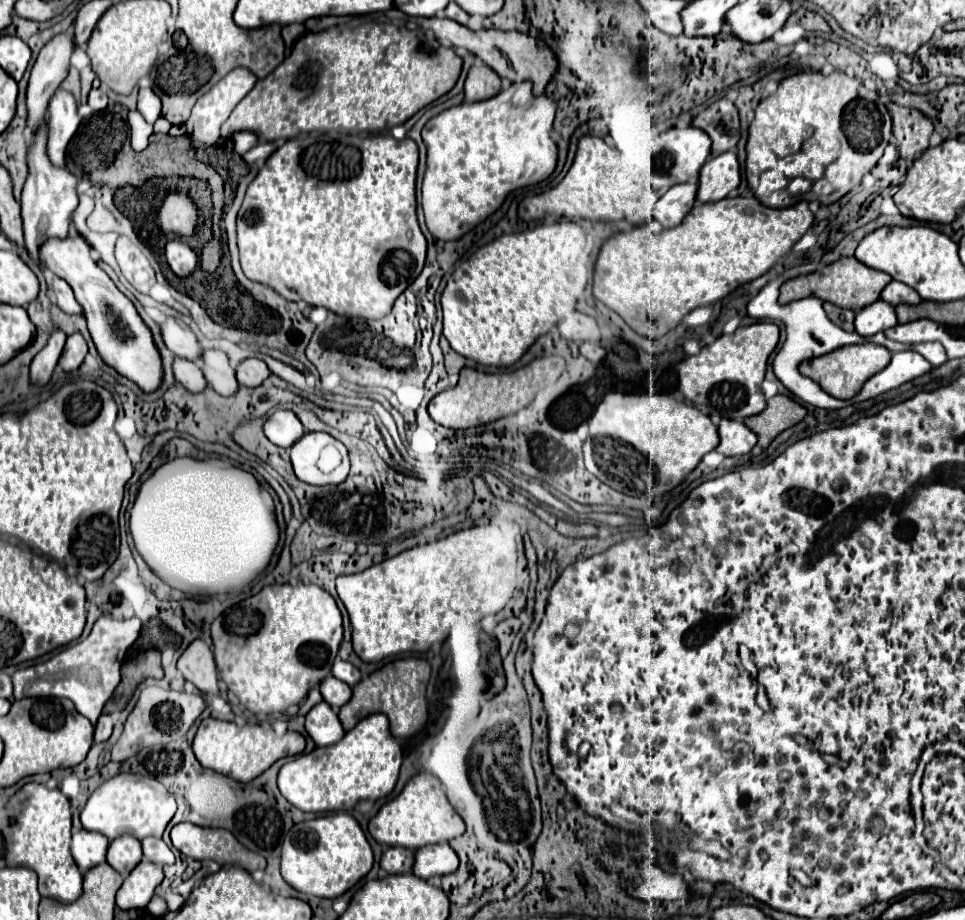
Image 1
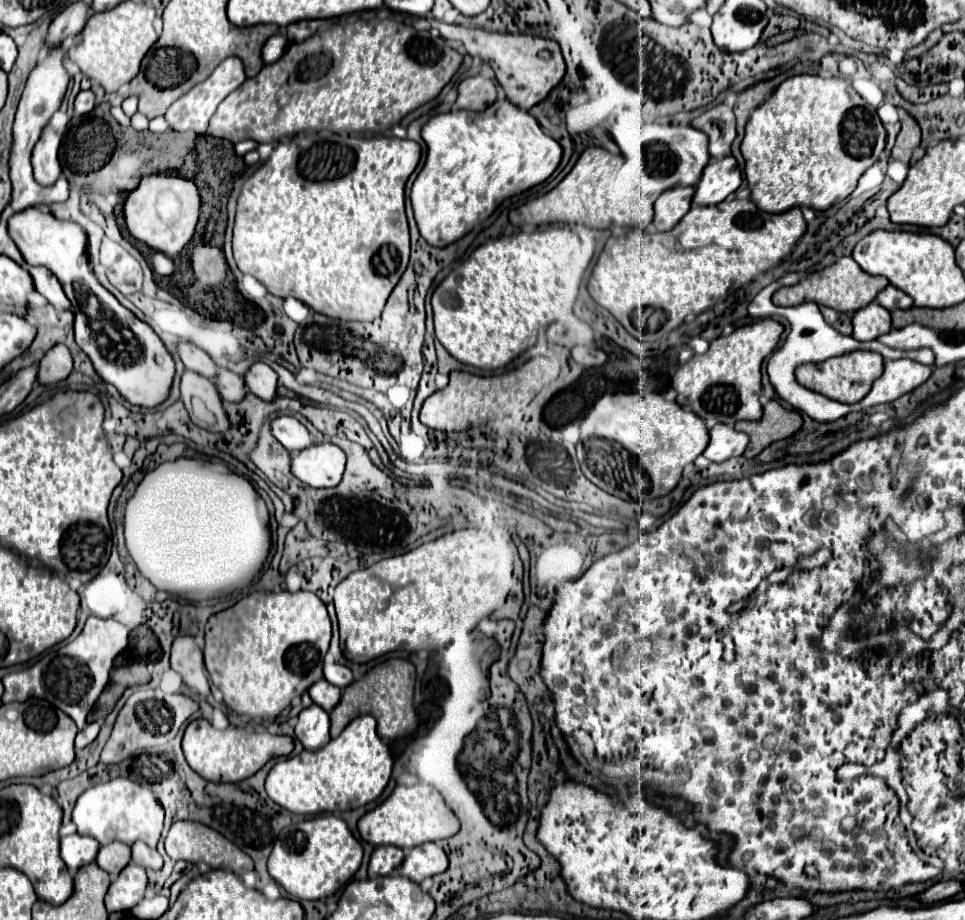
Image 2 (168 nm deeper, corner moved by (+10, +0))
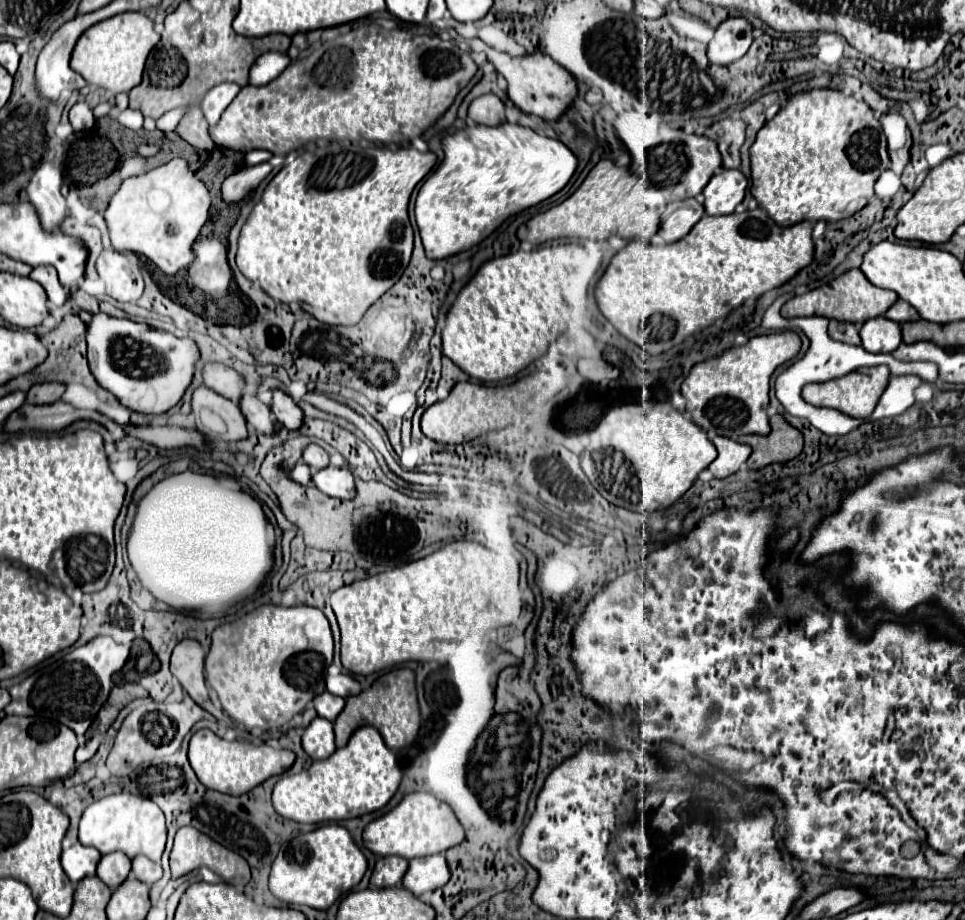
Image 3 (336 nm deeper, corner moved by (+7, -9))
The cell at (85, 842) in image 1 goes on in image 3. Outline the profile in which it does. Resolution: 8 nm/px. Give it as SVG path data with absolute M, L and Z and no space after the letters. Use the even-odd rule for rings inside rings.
M75 843L73 847L61 853L61 865L73 883L81 881L83 877L95 875L99 859L101 859L101 853L97 849L85 847L81 843Z

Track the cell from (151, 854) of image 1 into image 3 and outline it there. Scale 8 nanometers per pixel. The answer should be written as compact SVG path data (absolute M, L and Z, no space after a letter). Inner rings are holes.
M139 855L139 857L133 859L133 875L135 875L139 881L151 885L151 883L155 883L155 881L161 879L163 869L161 869L159 863L153 863L151 859Z

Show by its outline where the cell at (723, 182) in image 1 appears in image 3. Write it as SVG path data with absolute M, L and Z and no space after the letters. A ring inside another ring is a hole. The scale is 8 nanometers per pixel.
M719 169L707 187L705 195L705 213L707 215L727 215L743 201L747 189L747 179L739 169Z

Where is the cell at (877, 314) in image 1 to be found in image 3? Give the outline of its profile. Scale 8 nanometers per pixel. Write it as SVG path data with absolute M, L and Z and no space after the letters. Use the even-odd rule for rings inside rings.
M887 317L869 319L861 327L861 341L869 353L891 353L901 343L901 325Z

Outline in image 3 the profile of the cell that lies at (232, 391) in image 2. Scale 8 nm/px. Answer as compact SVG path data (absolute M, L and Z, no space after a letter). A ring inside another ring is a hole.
M243 395L239 399L239 409L245 417L245 421L255 427L257 431L271 435L273 433L273 421L271 421L271 409L269 405L261 403L255 395Z

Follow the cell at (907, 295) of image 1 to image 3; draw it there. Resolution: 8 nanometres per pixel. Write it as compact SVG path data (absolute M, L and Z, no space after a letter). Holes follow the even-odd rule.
M897 299L891 305L891 309L885 313L885 317L887 319L893 319L897 323L905 323L905 321L917 321L919 319L919 313L909 303L905 303L903 299Z

